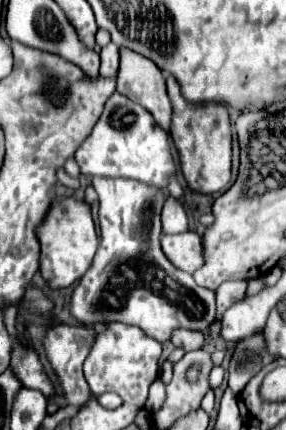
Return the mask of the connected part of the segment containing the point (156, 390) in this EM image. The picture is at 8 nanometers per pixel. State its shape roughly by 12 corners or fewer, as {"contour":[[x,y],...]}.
{"contour":[[151,384],[145,410],[157,412],[165,400],[165,384]]}

